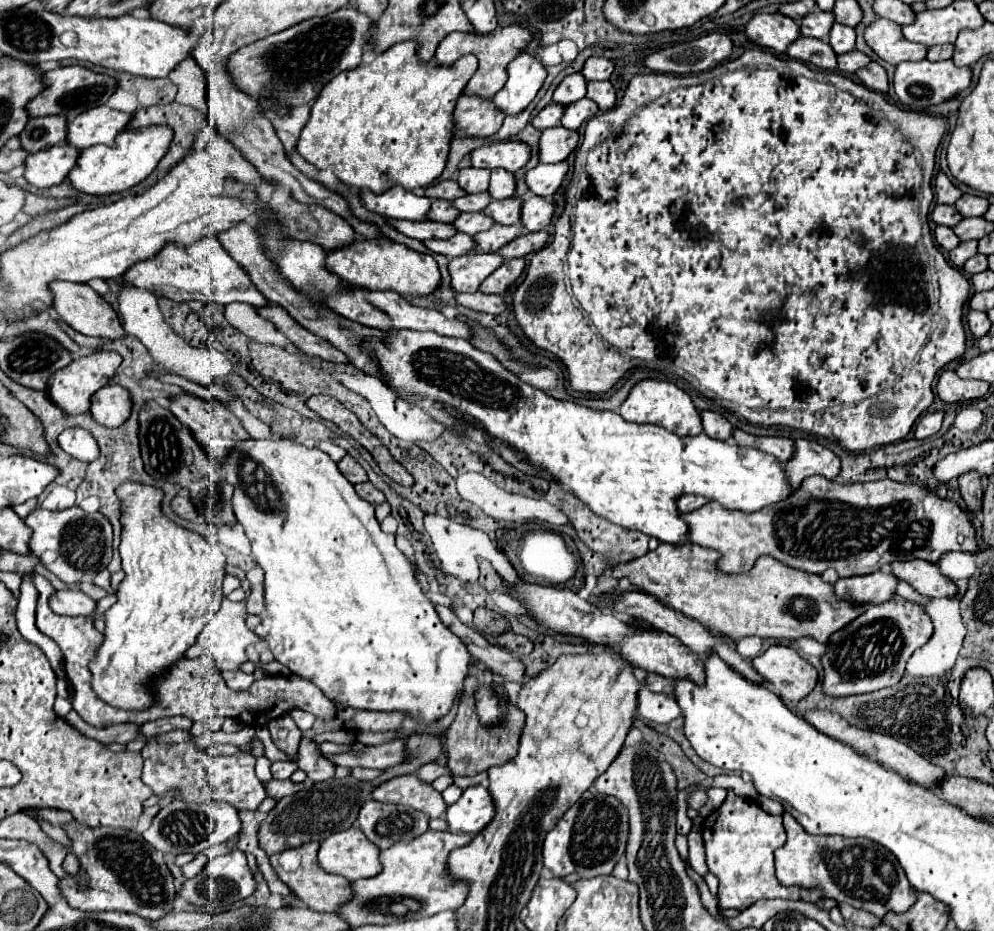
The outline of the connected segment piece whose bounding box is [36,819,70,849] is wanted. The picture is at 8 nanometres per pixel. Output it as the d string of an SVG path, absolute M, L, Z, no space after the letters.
M36 819L36 821L38 821L38 825L42 827L42 831L44 831L48 837L52 837L52 839L58 841L58 843L62 843L66 849L70 849L70 843L68 843L68 839L66 839L66 835L62 833L60 827L54 827L54 825L50 825L48 821L42 821L42 819Z

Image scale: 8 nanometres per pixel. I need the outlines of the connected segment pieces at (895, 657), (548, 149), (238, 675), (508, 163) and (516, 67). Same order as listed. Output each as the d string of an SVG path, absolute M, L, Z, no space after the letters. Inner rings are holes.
M906 599L868 605L868 609L850 625L834 633L828 641L828 651L822 657L824 693L832 697L846 697L870 693L896 685L910 655L928 643L932 637L932 621L924 607Z
M558 127L544 129L540 135L540 163L560 163L578 145L578 133Z
M222 671L222 677L226 681L226 685L230 689L236 689L236 691L242 691L242 689L248 689L254 681L253 674L246 674L243 671Z
M504 141L504 143L490 143L474 149L470 153L472 165L478 169L506 169L510 173L524 167L530 159L530 147L520 141Z
M522 53L508 65L508 81L492 101L506 115L518 115L536 97L544 79L544 65L540 65L536 57L528 57L528 53Z

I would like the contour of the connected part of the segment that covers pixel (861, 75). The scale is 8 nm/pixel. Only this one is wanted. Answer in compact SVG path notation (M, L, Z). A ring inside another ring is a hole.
M874 61L868 63L864 69L856 71L856 77L862 81L862 85L866 85L872 91L878 91L878 93L886 93L888 91L886 71L884 71L882 65L878 65Z

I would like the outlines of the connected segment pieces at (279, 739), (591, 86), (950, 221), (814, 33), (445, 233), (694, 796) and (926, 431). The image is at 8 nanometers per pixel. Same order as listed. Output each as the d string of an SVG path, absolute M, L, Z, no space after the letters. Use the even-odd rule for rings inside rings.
M290 715L278 717L278 719L270 721L268 729L270 729L272 741L276 743L278 749L282 749L284 753L288 753L290 757L298 753L302 731L296 727L296 723L294 723L294 719Z
M592 81L592 83L588 83L586 97L592 99L600 107L600 111L608 111L616 103L616 91L614 91L610 81Z
M936 205L934 211L932 211L932 221L934 221L936 225L954 227L960 219L962 219L962 215L960 215L952 205Z
M814 9L814 11L810 11L802 19L802 23L800 23L800 35L802 37L816 37L816 39L826 41L828 33L832 29L832 23L834 23L834 15L832 13Z
M386 219L388 225L392 225L396 231L404 233L406 237L426 241L426 239L448 239L456 233L456 229L450 223L436 223L436 221L396 221L396 219Z
M696 789L696 791L692 791L690 795L688 795L688 807L692 807L692 809L700 809L704 803L706 803L706 791L704 789Z
M936 411L936 413L930 413L930 415L924 415L918 425L916 425L916 431L914 431L914 437L916 439L926 439L926 437L932 437L940 431L940 425L942 425L942 413Z

